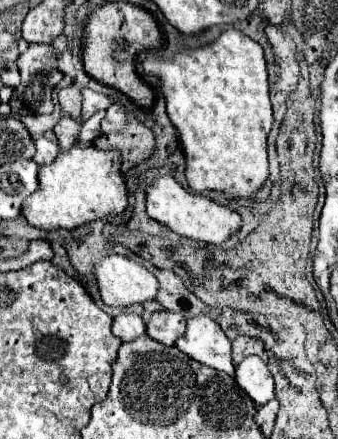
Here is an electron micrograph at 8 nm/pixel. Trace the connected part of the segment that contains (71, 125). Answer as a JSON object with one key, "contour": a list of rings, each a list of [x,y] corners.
{"contour":[[[62,117],[56,127],[54,127],[54,133],[58,137],[58,143],[60,143],[60,149],[62,151],[70,151],[74,145],[76,145],[76,139],[74,135],[78,135],[78,127],[80,127],[80,121],[72,119],[72,117]]]}

